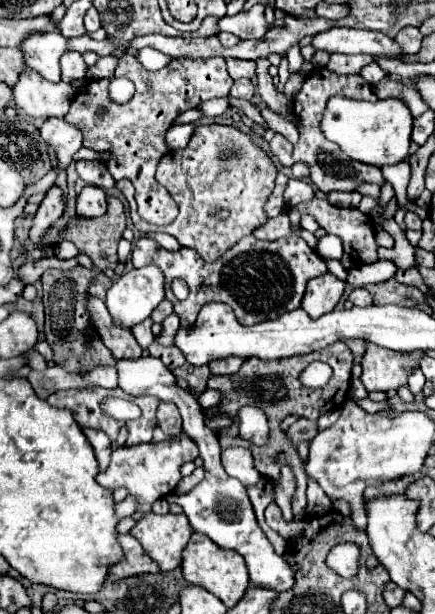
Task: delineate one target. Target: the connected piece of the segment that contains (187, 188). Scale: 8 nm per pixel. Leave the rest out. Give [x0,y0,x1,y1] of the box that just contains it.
[117,124,277,262]

